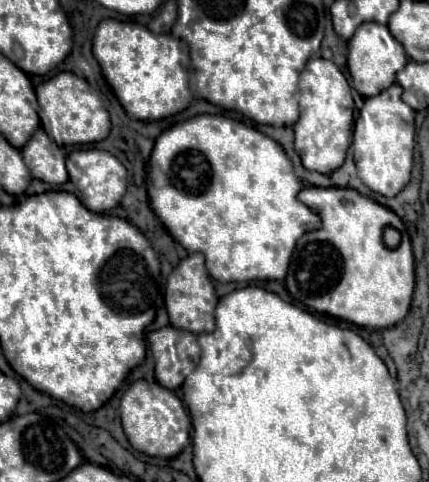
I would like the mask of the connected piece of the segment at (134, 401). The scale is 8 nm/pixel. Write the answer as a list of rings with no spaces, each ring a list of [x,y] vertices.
[[[137,380],[121,398],[121,422],[127,440],[131,446],[147,456],[155,458],[173,458],[189,442],[191,420],[181,404],[181,400],[167,388],[161,388],[157,382]]]

